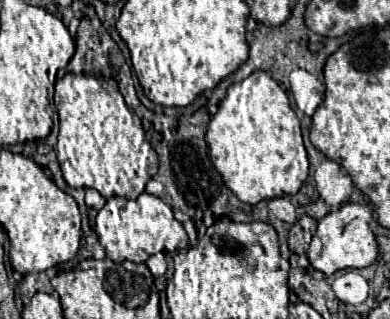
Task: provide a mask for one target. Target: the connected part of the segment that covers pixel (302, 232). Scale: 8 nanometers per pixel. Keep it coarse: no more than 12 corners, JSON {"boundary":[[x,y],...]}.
{"boundary":[[302,216],[290,228],[290,250],[306,254],[314,219]]}

